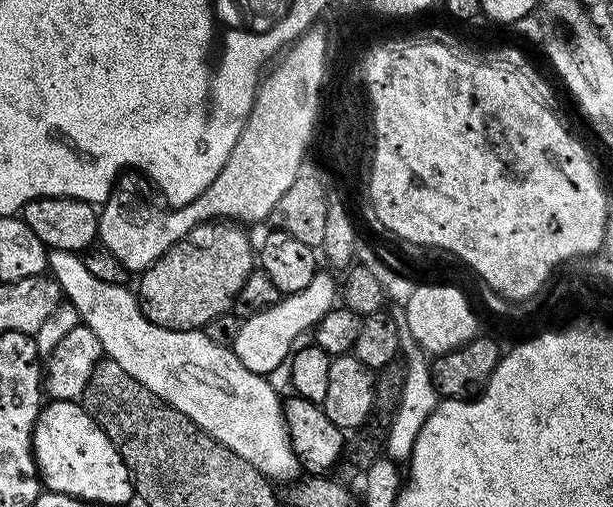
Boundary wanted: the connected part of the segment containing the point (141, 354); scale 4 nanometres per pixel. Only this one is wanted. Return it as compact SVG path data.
M50 250L47 254L47 267L50 276L59 285L60 294L79 312L80 322L87 325L93 335L97 335L97 343L101 343L104 354L110 360L121 363L121 368L129 371L129 375L133 375L137 383L149 387L155 397L162 398L181 411L199 429L205 430L223 448L240 455L268 480L278 483L289 480L292 482L298 478L301 470L288 431L284 427L282 400L266 376L246 369L230 346L213 343L204 330L179 332L157 327L157 323L149 323L149 319L145 319L141 311L138 296L132 290L130 293L127 285L101 283L101 279L96 279L85 268L80 254Z

